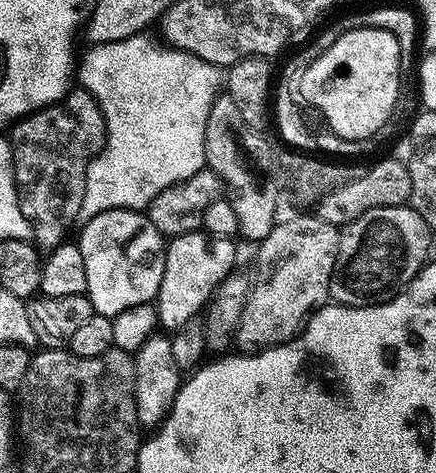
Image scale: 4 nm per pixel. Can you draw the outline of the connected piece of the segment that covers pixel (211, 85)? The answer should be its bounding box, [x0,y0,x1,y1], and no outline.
[77,33,221,221]

